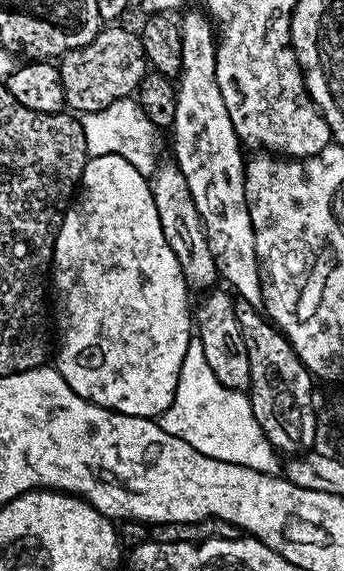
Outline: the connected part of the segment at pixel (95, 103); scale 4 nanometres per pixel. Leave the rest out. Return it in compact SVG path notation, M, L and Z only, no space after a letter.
M123 25L104 26L92 43L85 45L80 51L69 51L58 60L61 83L65 85L65 101L72 112L100 111L114 103L130 100L138 92L141 81L149 74L146 51L142 47L140 36L135 31L126 31L119 26Z

